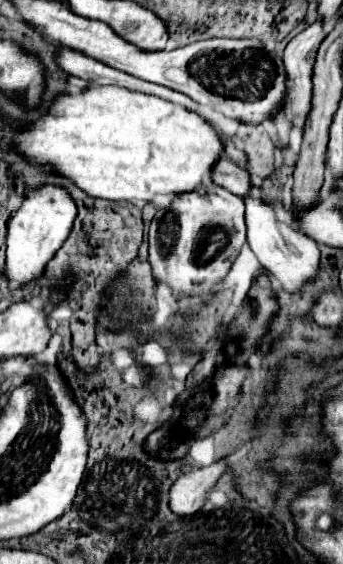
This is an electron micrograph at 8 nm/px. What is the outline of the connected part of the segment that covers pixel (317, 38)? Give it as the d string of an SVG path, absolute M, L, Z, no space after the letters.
M317 19L305 31L295 35L283 51L285 69L287 69L289 85L291 85L289 107L295 115L295 119L293 119L295 127L303 127L305 117L309 113L311 89L313 89L311 67L315 63L317 51L321 47L321 43L325 41L325 37L327 37L327 31L325 31L321 19Z

